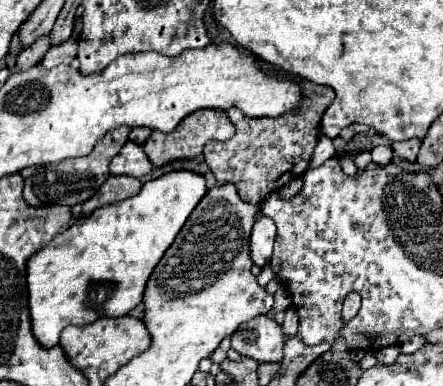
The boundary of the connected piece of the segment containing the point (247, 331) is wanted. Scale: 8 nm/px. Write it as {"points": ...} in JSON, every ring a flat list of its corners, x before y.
{"points":[[256,316,232,334,232,348,256,362,280,362,284,340,286,336,276,320]]}

